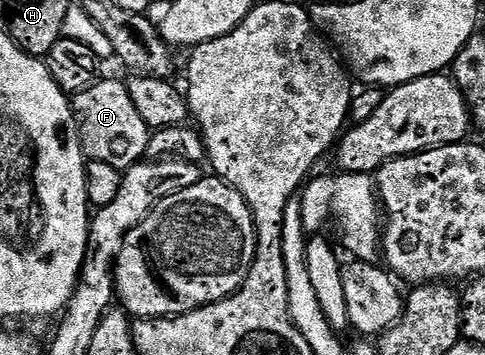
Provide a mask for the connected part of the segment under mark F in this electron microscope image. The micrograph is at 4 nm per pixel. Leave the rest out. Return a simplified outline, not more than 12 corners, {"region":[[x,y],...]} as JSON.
{"region":[[103,78],[73,96],[87,160],[121,171],[152,134],[127,84]]}

